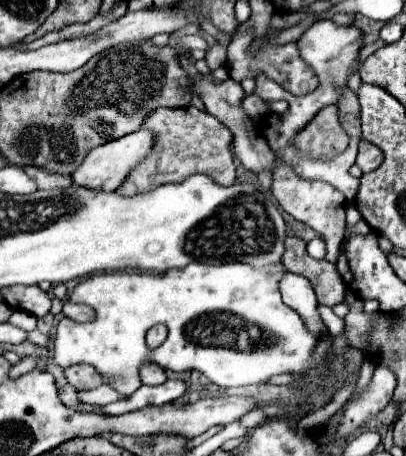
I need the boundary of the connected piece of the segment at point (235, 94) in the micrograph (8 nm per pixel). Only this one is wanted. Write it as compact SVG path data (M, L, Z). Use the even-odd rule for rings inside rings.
M200 76L194 78L194 83L196 83L198 95L202 97L202 101L206 105L206 111L210 115L214 115L220 123L224 123L224 127L230 129L230 133L234 137L234 141L232 141L234 155L240 159L240 163L246 169L250 169L252 173L260 173L262 169L274 169L274 153L268 147L268 141L260 135L256 121L250 119L242 109L242 99L246 97L246 93L240 87L240 83L236 83L234 79L226 79L224 83L210 83L206 79L200 79Z

